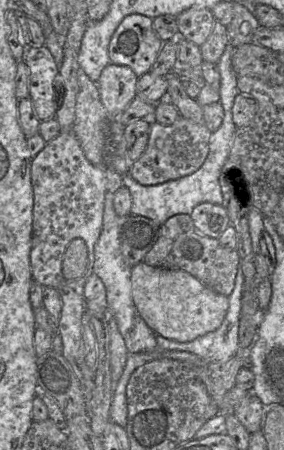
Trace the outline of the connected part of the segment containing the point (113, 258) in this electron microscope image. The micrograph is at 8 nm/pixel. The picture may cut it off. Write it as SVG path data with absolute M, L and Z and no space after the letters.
M107 195L107 205L105 205L103 212L102 230L94 247L93 273L103 282L106 289L108 309L113 313L122 337L125 337L133 327L136 316L130 279L132 267L127 264L122 255L119 239L120 229L127 221L128 216L120 216L119 219L113 217L111 219L112 204L114 204L111 202L111 197L112 195Z

